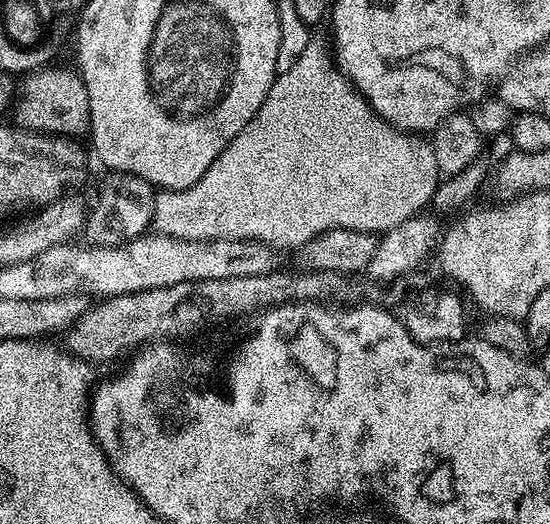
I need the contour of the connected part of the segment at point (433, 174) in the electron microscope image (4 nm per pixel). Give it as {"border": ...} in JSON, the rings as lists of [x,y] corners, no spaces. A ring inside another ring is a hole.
{"border":[[[314,37],[303,48],[303,56],[291,68],[280,71],[271,88],[267,92],[267,100],[255,112],[255,116],[219,152],[219,156],[203,172],[203,176],[194,186],[186,190],[161,190],[153,199],[153,221],[152,229],[158,234],[165,234],[169,238],[178,238],[179,240],[191,240],[192,242],[214,242],[215,240],[255,240],[268,246],[276,248],[278,251],[292,251],[301,246],[307,240],[319,236],[328,230],[335,228],[347,228],[348,230],[358,230],[368,234],[380,235],[386,230],[394,230],[396,226],[401,226],[409,218],[416,218],[422,213],[424,206],[428,207],[433,200],[433,193],[439,181],[439,171],[435,160],[431,156],[431,146],[428,141],[420,142],[420,137],[414,136],[409,132],[402,132],[396,126],[385,122],[374,112],[371,104],[364,96],[354,90],[349,79],[337,69],[336,65],[330,64],[331,50],[321,38]]]}

